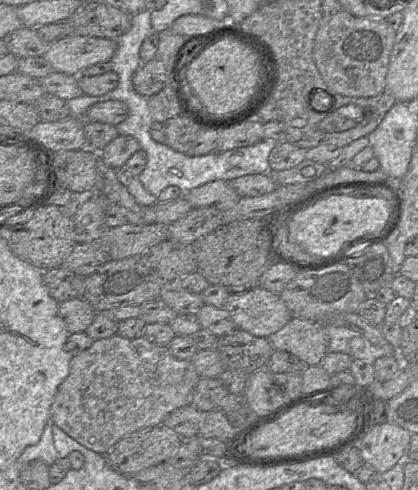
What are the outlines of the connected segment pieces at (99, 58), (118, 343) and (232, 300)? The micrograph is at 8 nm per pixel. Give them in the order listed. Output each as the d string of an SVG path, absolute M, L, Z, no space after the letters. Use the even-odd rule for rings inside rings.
M71 34L48 45L42 55L54 71L79 76L89 66L108 62L116 50L116 40Z
M116 334L109 338L95 340L89 348L73 355L70 361L70 372L65 380L59 385L53 398L50 408L50 423L56 424L68 436L84 447L97 454L106 455L118 441L126 436L147 427L161 425L173 411L191 405L192 394L199 379L200 376L190 360L179 360L175 358L168 346L156 345L145 337L128 339Z
M260 286L244 292L232 292L224 309L237 329L247 331L256 337L268 338L293 318L280 294Z

